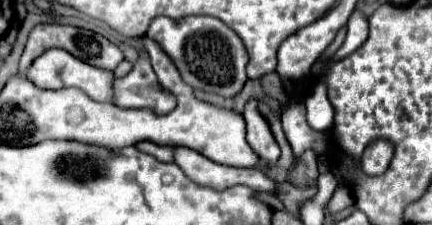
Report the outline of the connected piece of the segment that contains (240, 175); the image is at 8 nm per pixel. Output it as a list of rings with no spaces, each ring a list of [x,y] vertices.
[[[173,146],[175,152],[175,164],[195,182],[201,186],[225,190],[235,184],[245,184],[253,190],[263,190],[263,192],[275,192],[275,180],[265,176],[257,168],[231,168],[217,164],[203,154],[185,148],[185,146]]]

